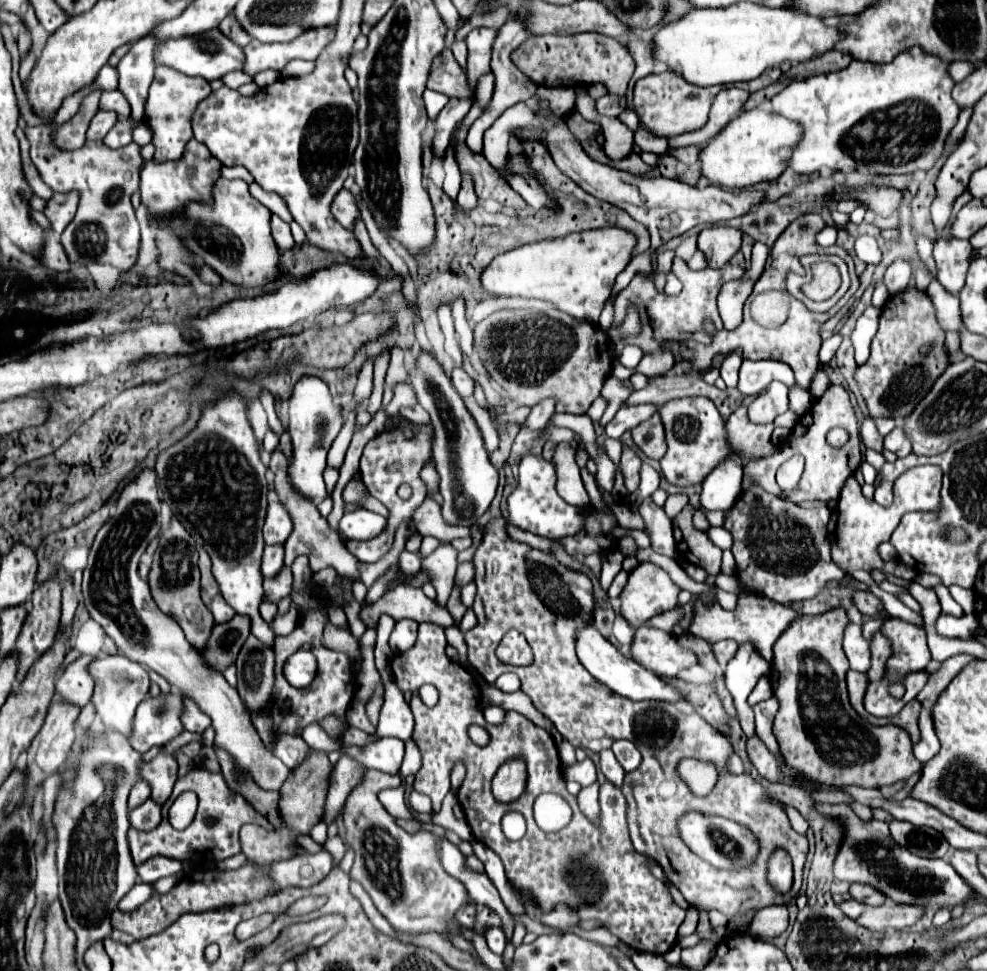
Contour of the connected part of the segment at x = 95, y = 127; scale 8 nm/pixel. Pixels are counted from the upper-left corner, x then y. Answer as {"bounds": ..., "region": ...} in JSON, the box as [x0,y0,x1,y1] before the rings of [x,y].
{"bounds":[87,110,117,140],"region":[[[99,110],[97,116],[91,120],[89,124],[89,130],[87,130],[87,138],[89,140],[103,140],[105,134],[115,126],[117,122],[117,114],[115,112],[105,112],[105,110]]]}

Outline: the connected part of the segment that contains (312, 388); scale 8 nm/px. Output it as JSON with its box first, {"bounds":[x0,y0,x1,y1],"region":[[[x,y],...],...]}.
{"bounds":[289,376,343,498],"region":[[[301,376],[293,386],[289,398],[289,434],[293,440],[293,460],[289,466],[289,482],[307,498],[325,498],[325,458],[343,426],[343,410],[333,404],[333,394],[329,386],[317,376]]]}

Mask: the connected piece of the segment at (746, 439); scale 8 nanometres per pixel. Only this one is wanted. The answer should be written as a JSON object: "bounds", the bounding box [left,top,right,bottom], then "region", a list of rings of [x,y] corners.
{"bounds":[727,406,775,466],"region":[[[745,406],[737,408],[727,420],[727,440],[731,448],[739,448],[739,452],[743,452],[741,460],[743,466],[755,458],[771,456],[771,452],[775,452],[775,444],[771,442],[771,432],[773,424],[765,426],[751,424]]]}

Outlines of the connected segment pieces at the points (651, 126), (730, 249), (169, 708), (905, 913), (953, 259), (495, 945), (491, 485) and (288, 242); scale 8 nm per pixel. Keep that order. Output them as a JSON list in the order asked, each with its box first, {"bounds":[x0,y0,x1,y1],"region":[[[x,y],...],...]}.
[{"bounds":[633,72,719,136],"region":[[[663,72],[663,74],[651,74],[647,78],[641,78],[635,82],[633,88],[633,106],[641,120],[641,124],[653,134],[653,136],[677,136],[685,132],[699,130],[707,122],[707,114],[711,108],[711,102],[715,94],[719,92],[719,86],[709,88],[697,88],[693,84],[687,84],[681,76],[675,72]]]},{"bounds":[699,226,743,268],"region":[[[713,226],[699,232],[699,250],[707,258],[709,268],[721,268],[741,248],[743,232],[731,226]]]},{"bounds":[131,692,183,754],"region":[[[177,692],[149,696],[139,704],[135,712],[135,724],[131,732],[131,746],[145,754],[157,744],[167,744],[183,732],[181,724],[183,696]]]},{"bounds":[857,900,925,930],"region":[[[887,900],[885,904],[875,908],[867,906],[857,920],[861,926],[871,930],[885,930],[885,928],[903,930],[919,922],[923,912],[925,908],[911,908],[911,904],[895,904],[893,900]]]},{"bounds":[933,240,969,294],"region":[[[935,240],[933,260],[937,264],[937,280],[951,292],[959,294],[969,268],[969,240]]]},{"bounds":[485,926,505,954],"region":[[[491,926],[491,928],[487,928],[485,930],[485,940],[487,940],[487,946],[489,946],[489,950],[493,952],[493,954],[503,954],[503,950],[505,950],[505,934],[501,932],[501,928],[497,928],[497,926]]]},{"bounds":[409,352,499,524],"region":[[[419,352],[415,366],[409,372],[419,404],[429,412],[433,424],[433,458],[441,476],[439,492],[443,496],[443,518],[449,524],[475,524],[481,514],[487,512],[495,498],[499,472],[489,462],[489,454],[483,444],[481,430],[461,396],[455,392],[449,374],[443,370],[439,360],[429,352]]]},{"bounds":[271,216,295,250],"region":[[[273,216],[271,218],[271,226],[273,226],[273,238],[275,238],[275,244],[281,248],[281,250],[289,250],[295,246],[295,240],[291,236],[291,230],[289,230],[289,224],[283,222],[279,216]]]}]

